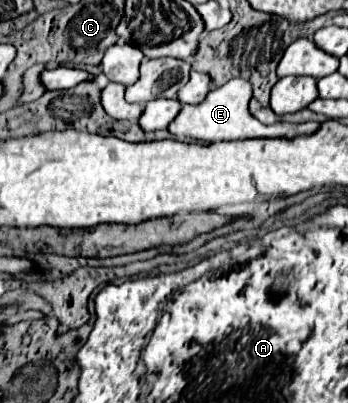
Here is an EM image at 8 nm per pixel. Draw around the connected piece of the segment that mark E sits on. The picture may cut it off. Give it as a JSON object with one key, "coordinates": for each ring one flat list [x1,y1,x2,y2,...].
{"coordinates":[[233,78,221,88,211,90,203,102,181,106,179,116,169,124,169,132,179,138,193,138,203,142,217,142,217,140,245,140,245,138,295,138,301,134,312,133,319,129,321,123,306,122,277,122,277,124,261,124,249,114,249,100,251,100,251,84,243,78]]}

